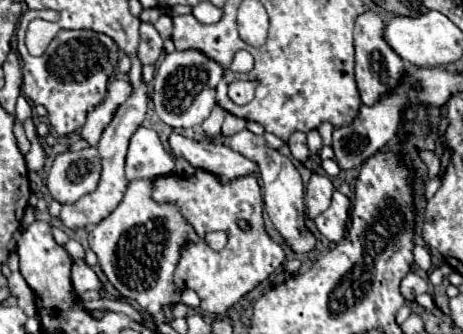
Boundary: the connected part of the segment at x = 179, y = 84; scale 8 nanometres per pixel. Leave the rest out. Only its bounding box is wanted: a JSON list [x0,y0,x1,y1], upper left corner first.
[153,49,223,127]

